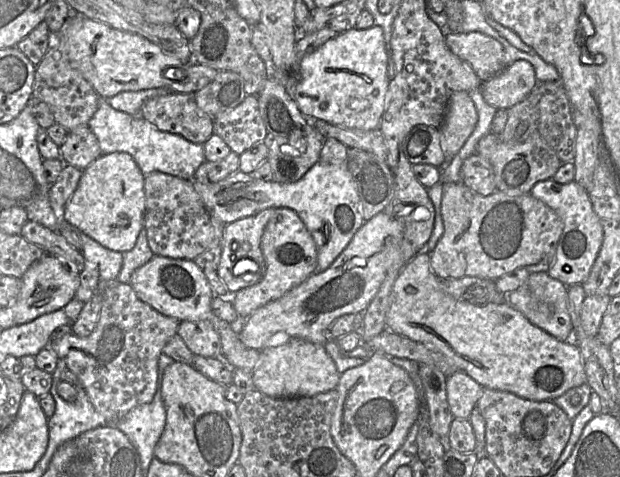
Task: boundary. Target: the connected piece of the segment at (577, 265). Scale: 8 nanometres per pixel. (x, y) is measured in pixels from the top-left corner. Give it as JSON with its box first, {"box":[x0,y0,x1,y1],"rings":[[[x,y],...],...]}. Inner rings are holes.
{"box":[531,178,603,287],"rings":[[[551,178],[537,182],[531,194],[552,208],[564,224],[556,255],[548,274],[567,287],[582,284],[588,278],[603,242],[603,227],[587,190],[574,180],[560,184]]]}

